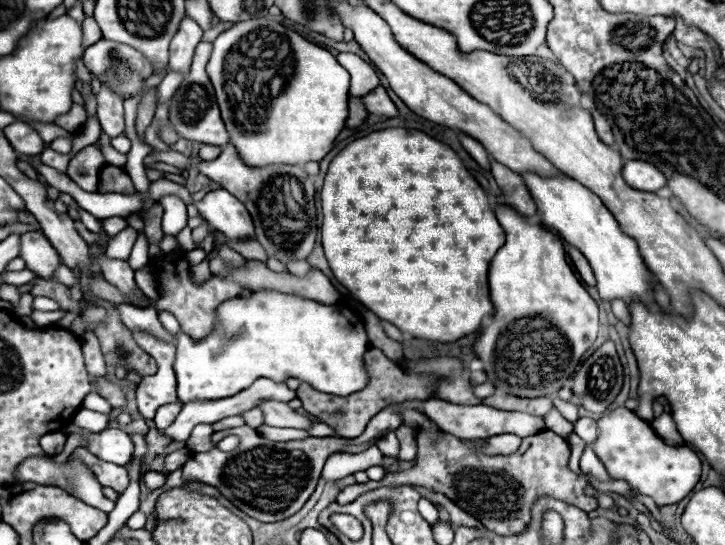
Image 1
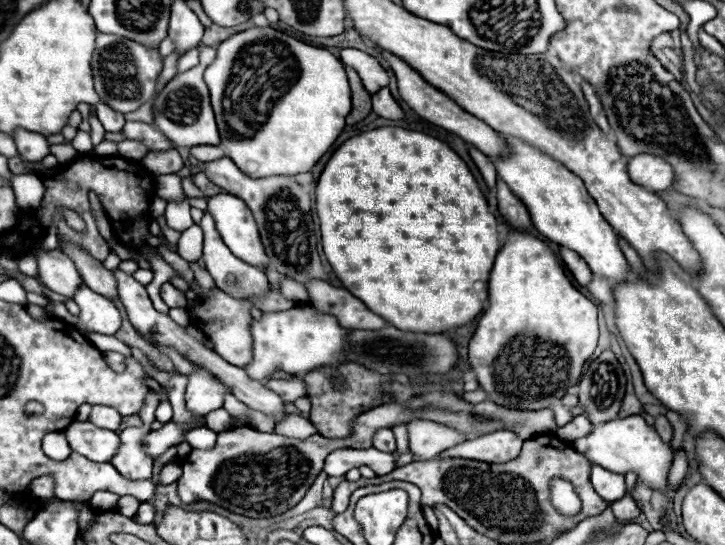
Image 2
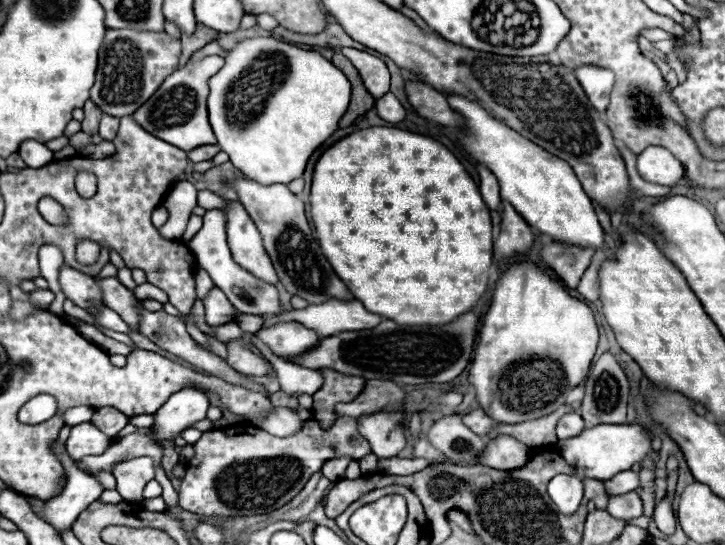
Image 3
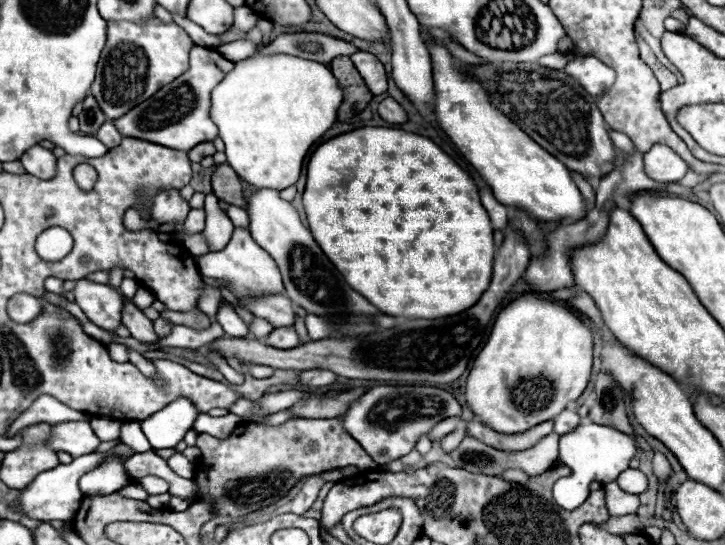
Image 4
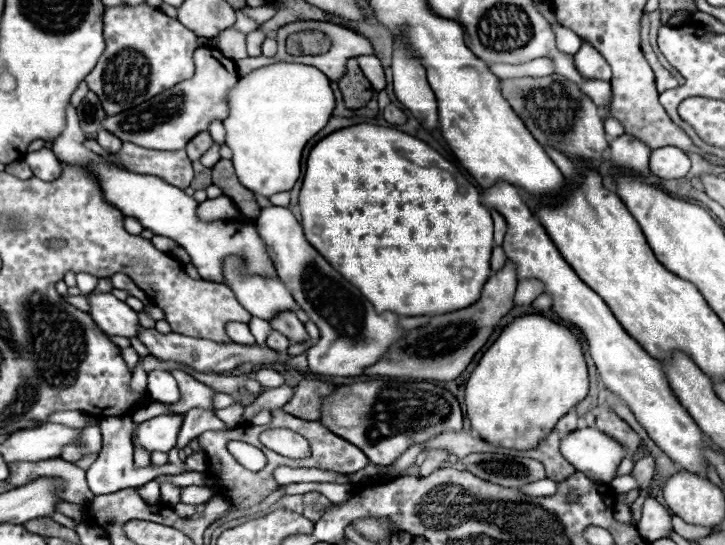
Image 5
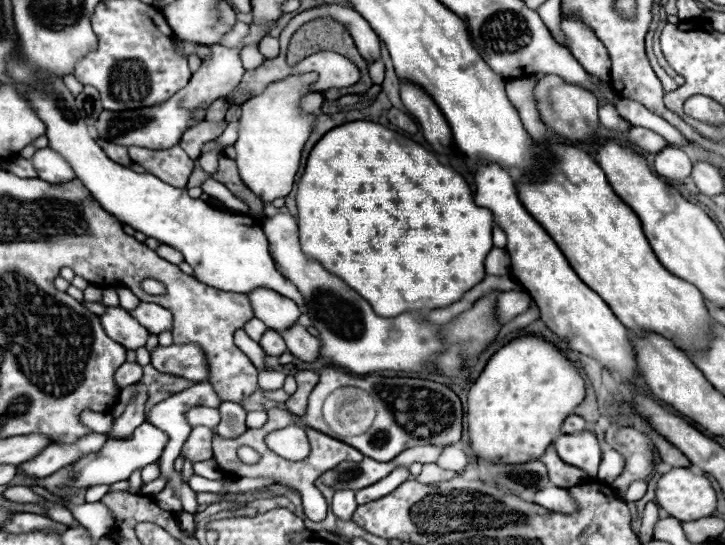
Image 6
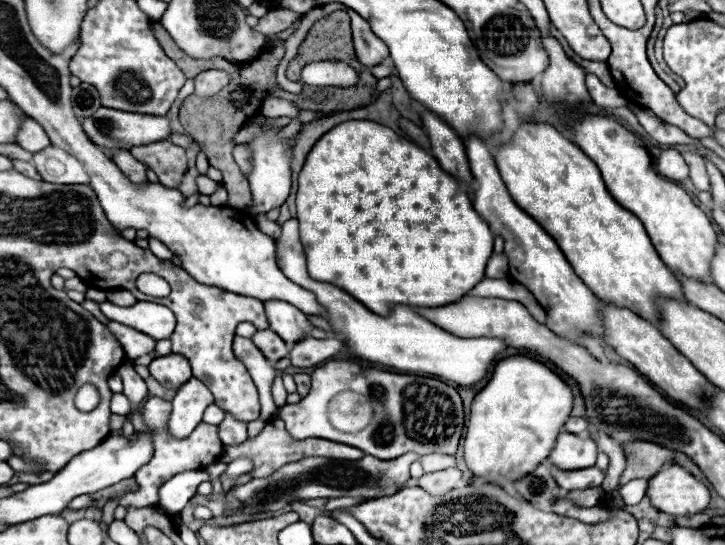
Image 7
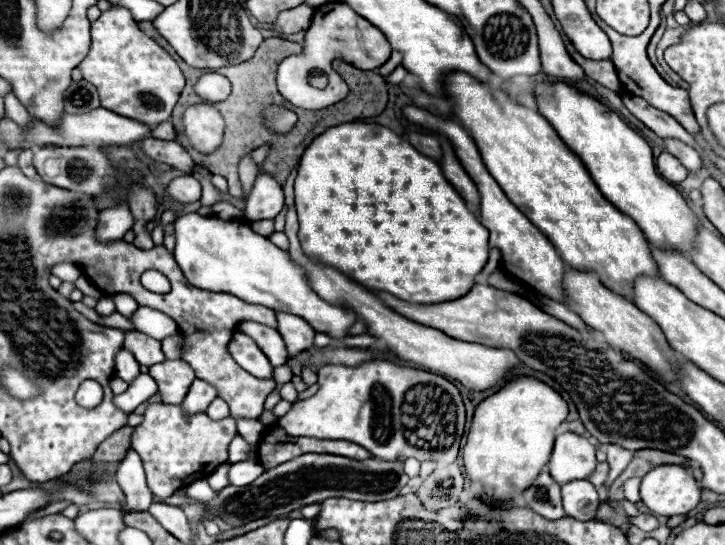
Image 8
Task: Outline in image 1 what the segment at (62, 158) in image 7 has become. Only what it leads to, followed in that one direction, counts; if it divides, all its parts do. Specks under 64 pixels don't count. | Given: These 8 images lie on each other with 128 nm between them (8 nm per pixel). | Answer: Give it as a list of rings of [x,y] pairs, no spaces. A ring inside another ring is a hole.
[[[16,120],[14,124],[4,128],[4,134],[8,138],[8,142],[14,146],[14,150],[18,154],[26,154],[26,156],[38,156],[44,150],[44,140],[40,138],[40,134],[26,122]]]

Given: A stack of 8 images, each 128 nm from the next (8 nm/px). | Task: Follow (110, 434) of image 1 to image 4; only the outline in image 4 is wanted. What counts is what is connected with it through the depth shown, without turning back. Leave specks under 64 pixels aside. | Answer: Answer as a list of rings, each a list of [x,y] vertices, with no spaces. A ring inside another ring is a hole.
[[[88,420],[54,424],[52,434],[48,438],[48,446],[54,452],[68,452],[74,458],[94,452],[98,444],[100,444],[100,440],[92,432]]]

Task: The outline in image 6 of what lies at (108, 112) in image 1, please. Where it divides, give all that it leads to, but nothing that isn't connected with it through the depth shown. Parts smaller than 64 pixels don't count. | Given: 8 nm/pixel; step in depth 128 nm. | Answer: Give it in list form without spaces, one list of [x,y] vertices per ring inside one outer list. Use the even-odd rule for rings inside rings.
[[[102,142],[102,148],[108,154],[108,158],[112,158],[114,162],[118,162],[122,166],[130,166],[132,164],[132,160],[130,160],[130,156],[128,156],[128,152],[126,152],[124,146],[116,146],[116,144],[110,144],[110,142]]]

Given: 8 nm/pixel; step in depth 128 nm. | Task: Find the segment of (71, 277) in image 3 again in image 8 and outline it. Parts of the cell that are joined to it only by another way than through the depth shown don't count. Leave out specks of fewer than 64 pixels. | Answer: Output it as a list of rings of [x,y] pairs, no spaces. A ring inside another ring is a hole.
[[[124,332],[124,348],[130,350],[144,366],[152,366],[164,360],[160,342],[142,332]]]

